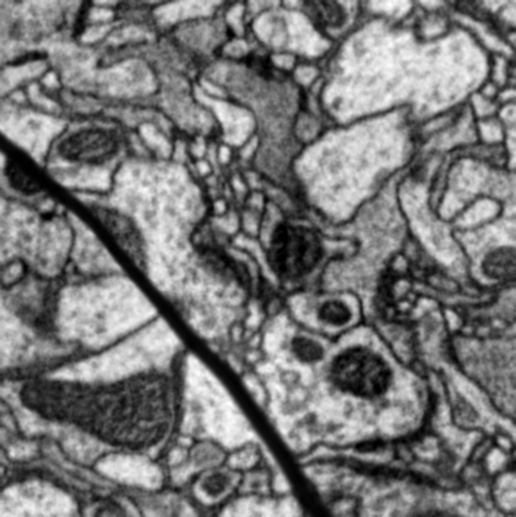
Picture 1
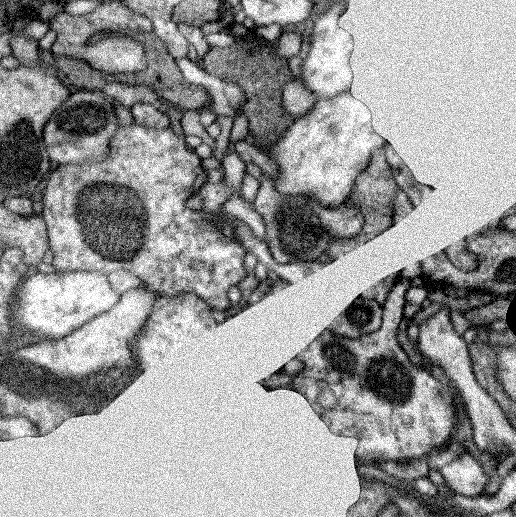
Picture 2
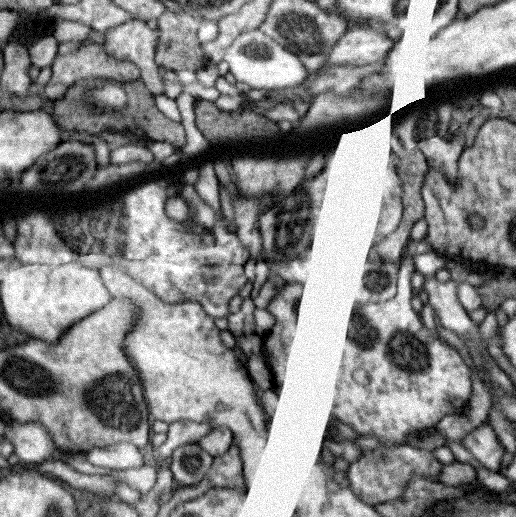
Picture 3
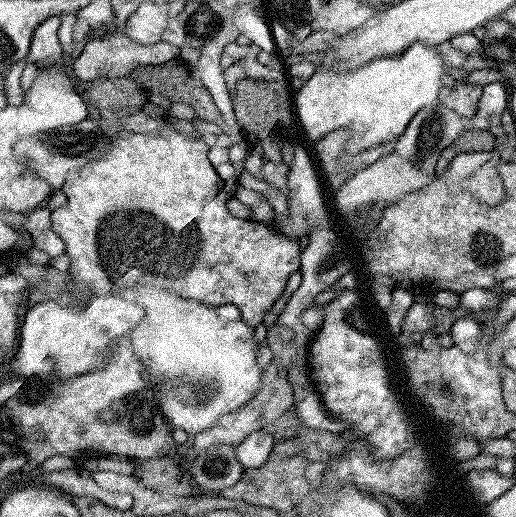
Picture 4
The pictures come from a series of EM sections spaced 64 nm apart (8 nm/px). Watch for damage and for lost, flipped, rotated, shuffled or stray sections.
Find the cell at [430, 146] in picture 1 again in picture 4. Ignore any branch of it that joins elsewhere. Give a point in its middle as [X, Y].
[463, 98]

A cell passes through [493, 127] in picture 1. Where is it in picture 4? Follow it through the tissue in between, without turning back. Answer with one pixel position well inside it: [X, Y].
[434, 129]

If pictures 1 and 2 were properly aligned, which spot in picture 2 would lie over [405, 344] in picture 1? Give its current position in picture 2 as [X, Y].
[420, 349]

